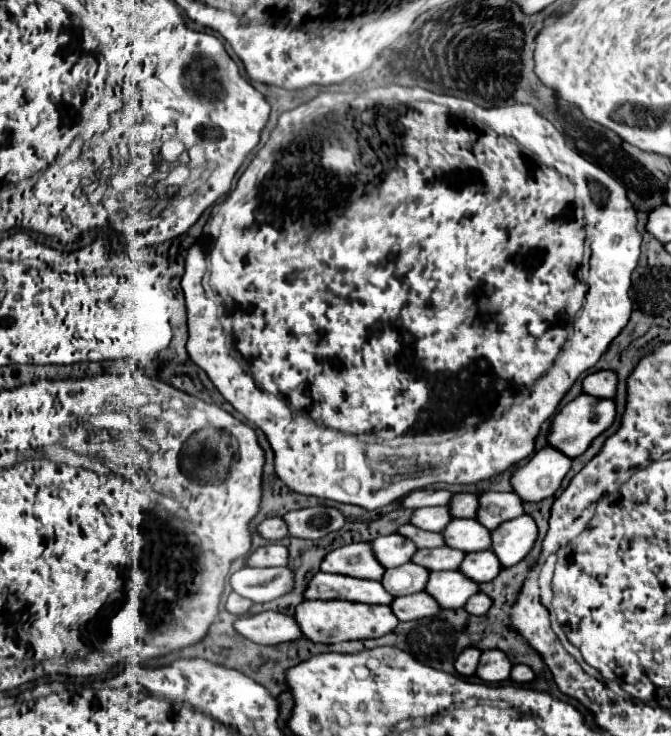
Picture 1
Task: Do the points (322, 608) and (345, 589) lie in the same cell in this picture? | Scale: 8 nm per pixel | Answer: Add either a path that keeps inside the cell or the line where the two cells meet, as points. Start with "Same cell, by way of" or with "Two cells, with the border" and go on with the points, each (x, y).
Two cells, with the border (305, 600), (339, 598), (347, 601), (391, 606)

